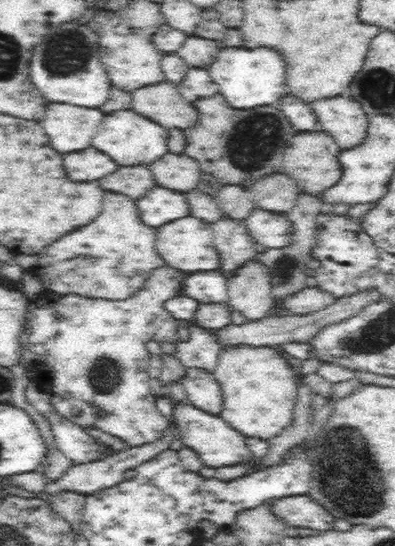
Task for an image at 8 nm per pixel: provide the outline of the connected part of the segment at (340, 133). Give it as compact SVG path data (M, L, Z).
M346 97L312 103L322 131L333 138L341 150L349 150L362 143L368 128L367 115L362 107Z

